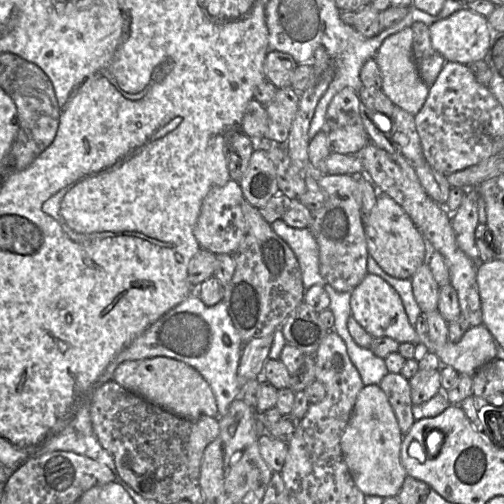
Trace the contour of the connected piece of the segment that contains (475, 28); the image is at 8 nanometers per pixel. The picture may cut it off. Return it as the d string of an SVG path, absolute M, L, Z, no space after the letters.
M464 6L449 17L431 25L429 32L433 49L447 62L468 65L472 62L484 60L494 31L490 28L487 18Z

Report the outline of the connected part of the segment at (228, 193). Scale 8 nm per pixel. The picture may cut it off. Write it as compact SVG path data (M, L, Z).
M230 179L225 185L213 187L204 197L200 212L194 227L194 236L200 249L214 254L233 254L247 232L247 223L242 210L243 200L246 200L238 182Z

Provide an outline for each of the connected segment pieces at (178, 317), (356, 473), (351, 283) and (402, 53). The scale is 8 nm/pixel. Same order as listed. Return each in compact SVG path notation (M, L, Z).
M192 293L121 350L95 381L94 390L113 380L116 368L126 361L169 357L188 364L203 376L214 393L218 417L222 417L228 413L231 402L242 389L243 383L238 378L237 371L243 345L226 304L220 301L213 306L207 306L196 293Z
M378 384L360 390L348 424L341 438L341 448L351 477L364 495L395 497L407 472L401 462L403 434L394 410Z
M318 174L318 183L326 194L324 205L313 212L313 222L308 227L312 231L319 247L319 270L326 282L339 292L352 291L368 274L368 248L364 224L359 205L358 176L349 174Z
M411 27L387 37L379 47L375 60L382 76L382 92L396 107L400 107L413 116L417 115L426 101L430 87L421 79L415 64Z

